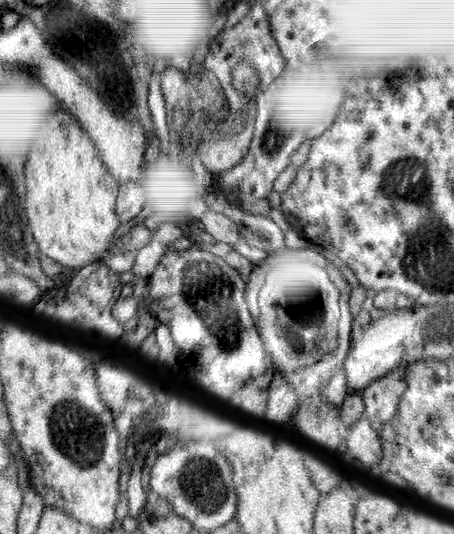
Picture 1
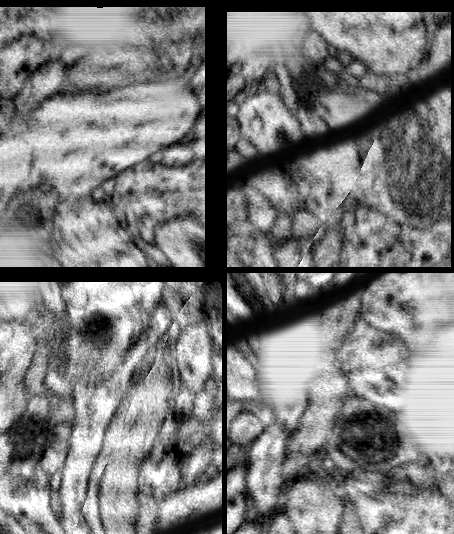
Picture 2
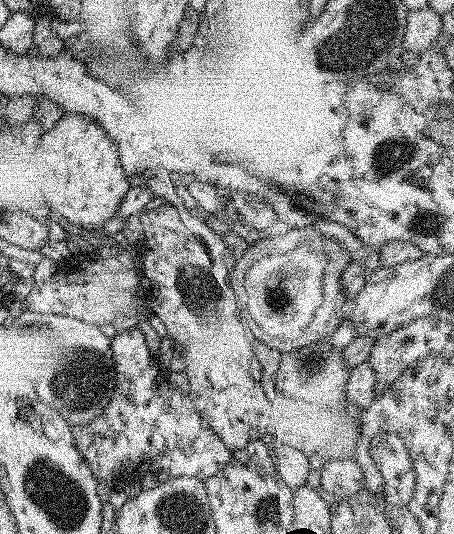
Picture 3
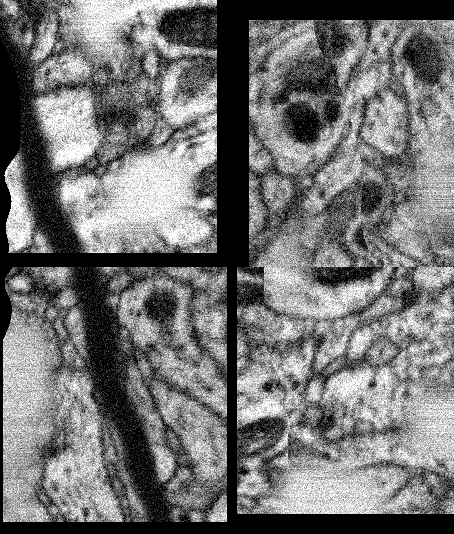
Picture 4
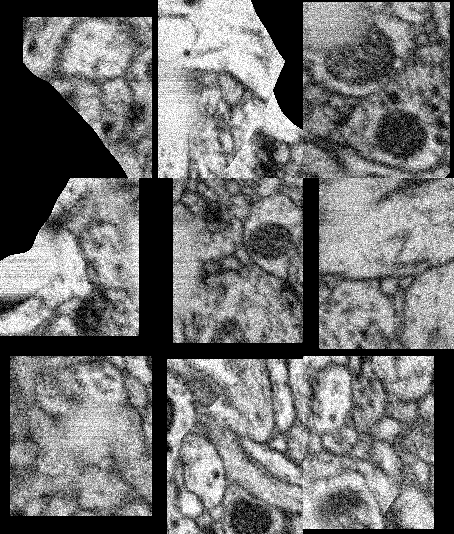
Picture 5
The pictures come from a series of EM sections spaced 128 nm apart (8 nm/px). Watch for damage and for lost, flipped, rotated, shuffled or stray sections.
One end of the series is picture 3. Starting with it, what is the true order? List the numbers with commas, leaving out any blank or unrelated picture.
3, 1, 4, 5, 2

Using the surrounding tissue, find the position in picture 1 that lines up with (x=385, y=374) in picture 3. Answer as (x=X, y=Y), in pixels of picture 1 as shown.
(x=383, y=411)

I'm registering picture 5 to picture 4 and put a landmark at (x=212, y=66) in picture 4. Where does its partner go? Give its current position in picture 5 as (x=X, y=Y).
(x=90, y=248)

